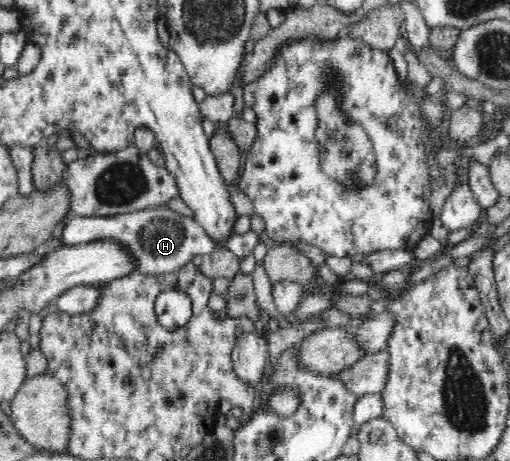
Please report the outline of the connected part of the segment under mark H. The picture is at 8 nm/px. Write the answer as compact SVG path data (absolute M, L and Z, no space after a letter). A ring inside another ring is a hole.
M168 206L154 210L135 211L134 214L115 216L76 216L70 214L68 223L60 230L60 238L66 246L89 244L99 239L116 239L130 245L135 253L140 253L141 272L171 272L181 265L190 263L196 255L202 257L215 251L219 240L207 235L205 230L191 217L183 217Z

